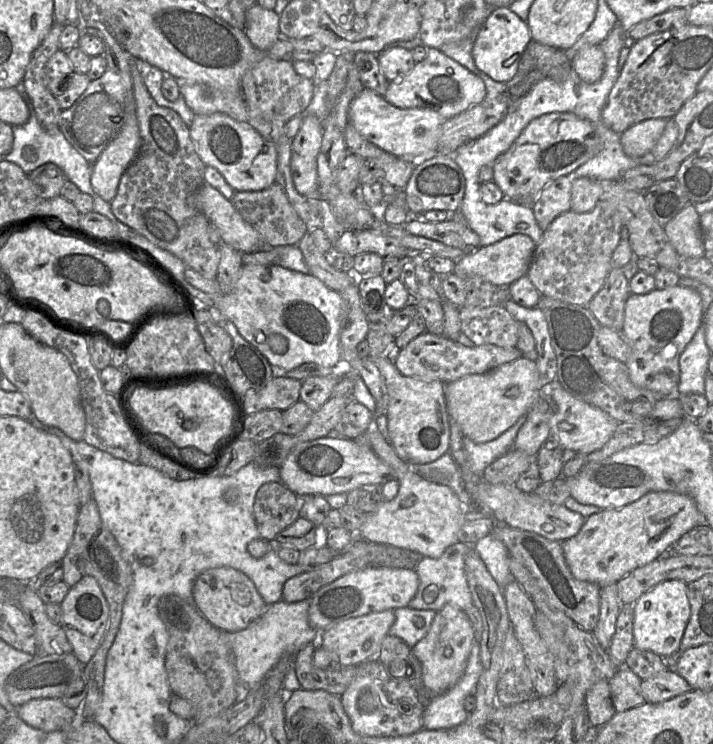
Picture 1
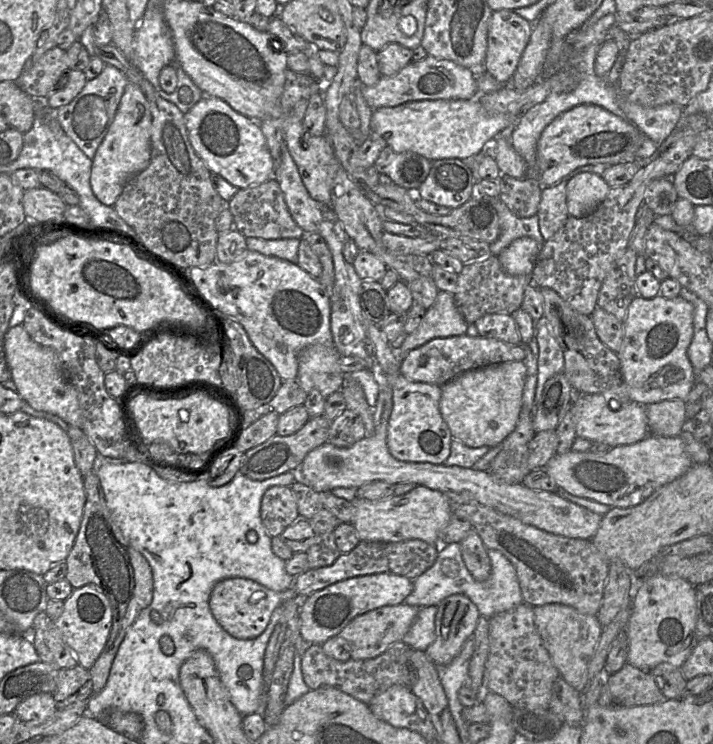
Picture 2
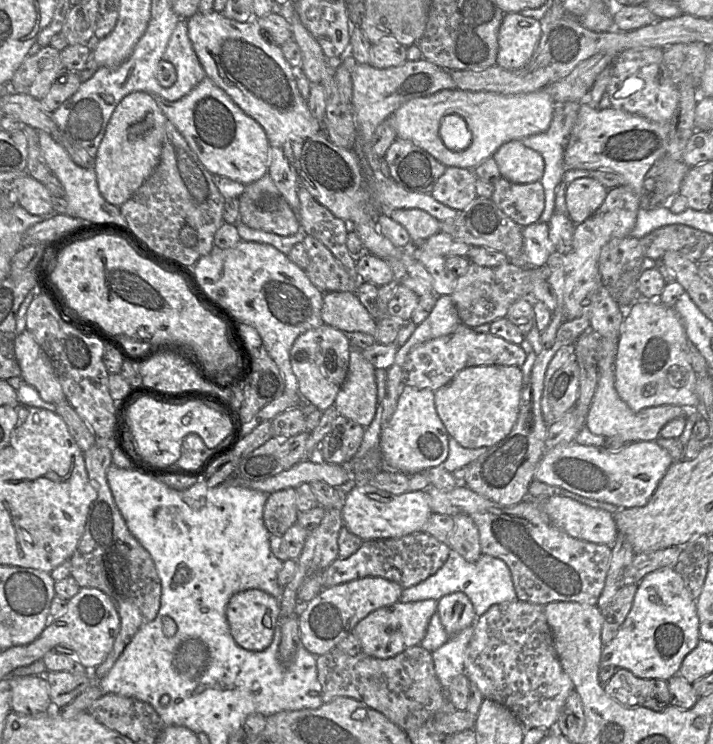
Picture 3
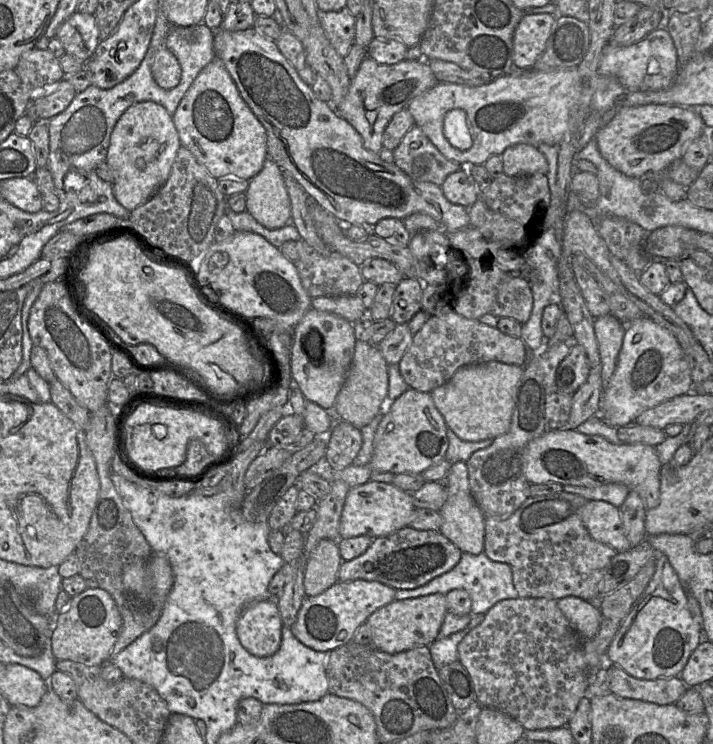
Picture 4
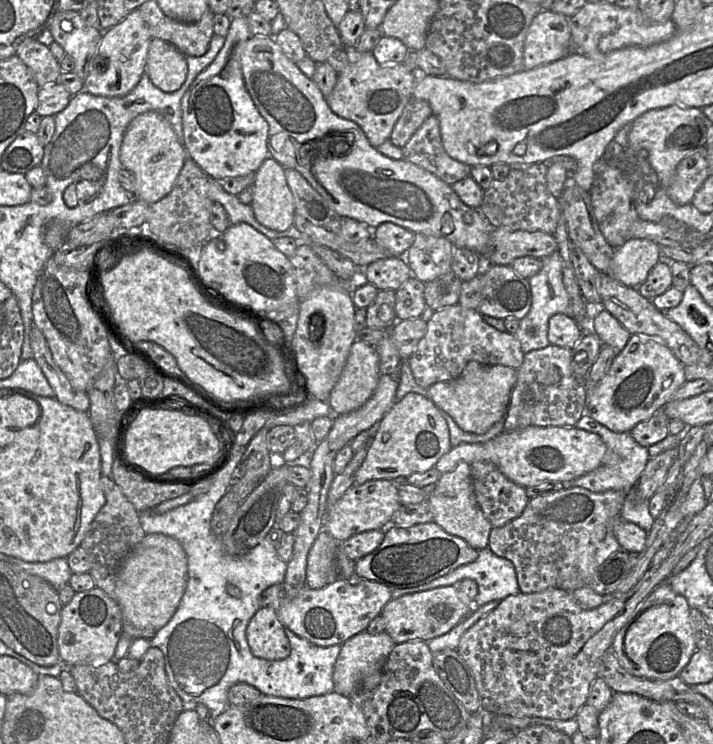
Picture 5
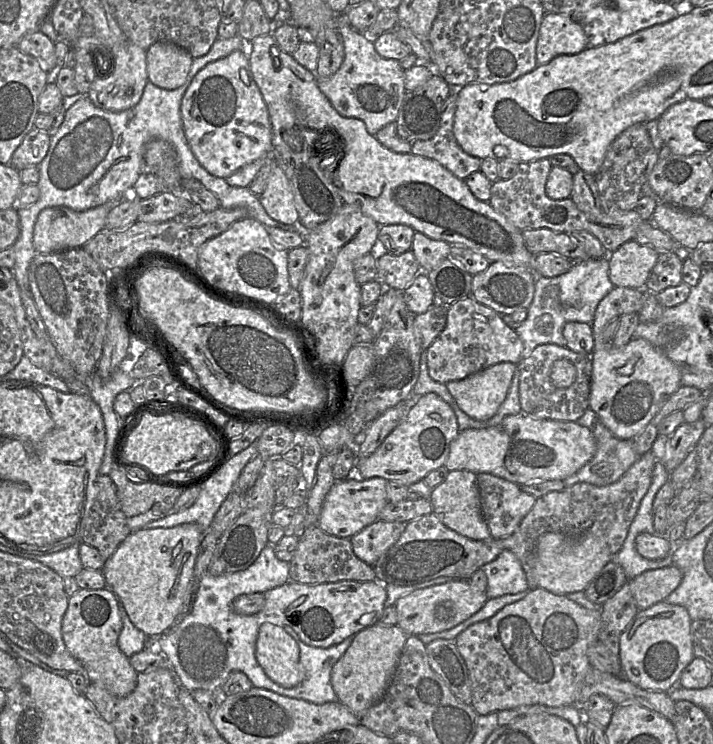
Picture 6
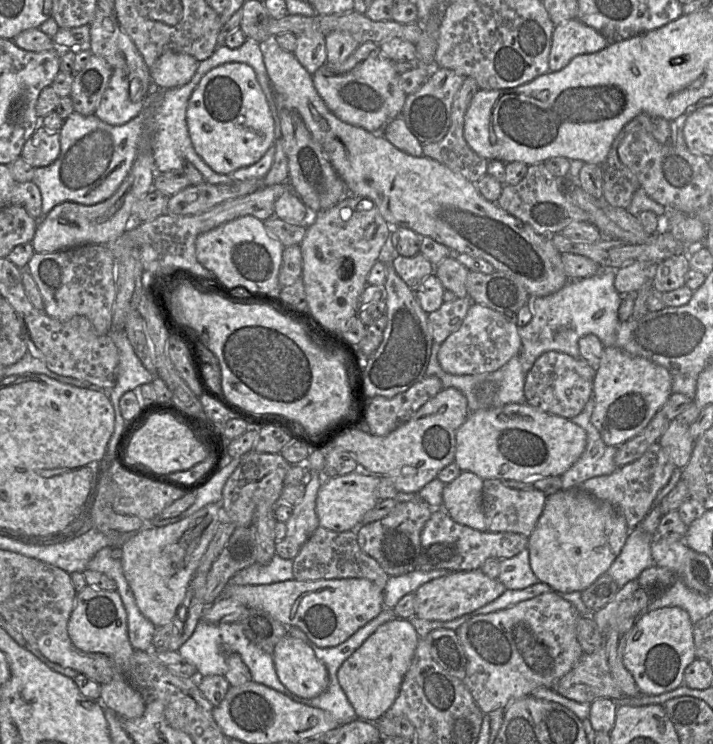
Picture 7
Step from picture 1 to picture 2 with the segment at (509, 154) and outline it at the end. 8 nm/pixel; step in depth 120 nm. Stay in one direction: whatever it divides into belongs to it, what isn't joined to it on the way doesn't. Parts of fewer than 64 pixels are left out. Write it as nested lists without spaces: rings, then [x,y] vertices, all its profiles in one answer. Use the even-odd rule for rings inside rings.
[[[582,104],[579,106],[576,106],[570,110],[567,110],[557,116],[551,123],[549,123],[546,128],[541,133],[541,136],[537,142],[537,148],[536,148],[536,170],[531,170],[529,176],[531,174],[535,174],[536,172],[536,179],[539,181],[539,183],[542,185],[542,187],[550,187],[555,185],[556,183],[560,182],[561,180],[566,180],[566,177],[575,169],[578,167],[586,166],[586,165],[593,165],[593,164],[609,164],[609,165],[616,165],[621,163],[627,163],[627,162],[633,162],[637,160],[636,152],[639,148],[640,141],[642,138],[642,133],[637,129],[637,127],[629,122],[626,118],[621,118],[608,110],[594,105],[594,104]]]

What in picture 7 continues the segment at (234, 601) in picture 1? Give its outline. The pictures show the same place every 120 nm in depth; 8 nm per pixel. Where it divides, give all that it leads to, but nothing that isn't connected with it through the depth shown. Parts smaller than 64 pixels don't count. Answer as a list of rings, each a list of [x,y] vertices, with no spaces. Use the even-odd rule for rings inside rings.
[[[288,633],[277,642],[271,655],[279,680],[295,695],[310,699],[327,689],[326,666],[301,639]]]

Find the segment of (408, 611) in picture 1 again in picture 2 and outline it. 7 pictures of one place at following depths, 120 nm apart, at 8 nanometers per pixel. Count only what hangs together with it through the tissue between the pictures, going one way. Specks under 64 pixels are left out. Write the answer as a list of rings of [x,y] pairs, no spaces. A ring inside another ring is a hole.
[[[437,606],[420,607],[409,631],[401,642],[413,649],[425,652],[435,641],[435,616]]]

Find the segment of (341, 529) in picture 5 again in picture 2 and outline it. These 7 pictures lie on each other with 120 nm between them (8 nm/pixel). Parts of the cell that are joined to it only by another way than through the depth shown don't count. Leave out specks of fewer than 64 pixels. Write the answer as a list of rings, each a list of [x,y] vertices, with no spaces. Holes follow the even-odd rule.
[[[423,485],[402,495],[392,495],[380,500],[355,498],[352,524],[360,541],[399,542],[420,539],[430,544],[439,543],[439,533],[448,524],[451,516],[451,501],[440,491]]]

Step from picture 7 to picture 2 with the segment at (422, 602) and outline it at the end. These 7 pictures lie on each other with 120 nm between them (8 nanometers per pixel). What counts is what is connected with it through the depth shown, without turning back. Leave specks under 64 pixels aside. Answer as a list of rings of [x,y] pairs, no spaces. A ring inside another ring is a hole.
[[[387,605],[361,614],[352,619],[338,634],[351,645],[351,659],[373,659],[395,643],[401,642],[414,622],[420,607],[407,605]]]

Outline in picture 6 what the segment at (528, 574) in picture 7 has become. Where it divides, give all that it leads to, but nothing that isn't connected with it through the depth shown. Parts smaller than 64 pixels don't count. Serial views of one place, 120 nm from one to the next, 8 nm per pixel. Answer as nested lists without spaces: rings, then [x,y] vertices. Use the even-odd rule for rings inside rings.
[[[510,550],[502,552],[481,567],[487,576],[485,593],[490,598],[529,590],[525,572],[519,559]]]

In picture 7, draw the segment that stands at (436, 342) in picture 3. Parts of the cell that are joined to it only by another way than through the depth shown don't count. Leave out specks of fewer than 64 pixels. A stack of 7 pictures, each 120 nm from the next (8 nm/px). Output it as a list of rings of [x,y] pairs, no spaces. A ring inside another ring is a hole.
[[[473,303],[460,328],[440,345],[438,362],[442,370],[453,375],[474,375],[493,372],[512,357],[519,356],[522,342],[516,326],[503,313],[482,304]]]

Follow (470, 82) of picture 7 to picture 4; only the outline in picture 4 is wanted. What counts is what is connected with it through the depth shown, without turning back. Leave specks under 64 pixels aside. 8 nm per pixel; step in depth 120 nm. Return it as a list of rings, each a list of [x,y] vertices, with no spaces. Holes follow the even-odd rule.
[[[414,125],[402,138],[400,144],[393,151],[394,164],[405,172],[412,180],[419,182],[431,182],[439,187],[446,177],[459,170],[462,165],[447,159],[436,148],[431,140],[424,134],[422,129]]]

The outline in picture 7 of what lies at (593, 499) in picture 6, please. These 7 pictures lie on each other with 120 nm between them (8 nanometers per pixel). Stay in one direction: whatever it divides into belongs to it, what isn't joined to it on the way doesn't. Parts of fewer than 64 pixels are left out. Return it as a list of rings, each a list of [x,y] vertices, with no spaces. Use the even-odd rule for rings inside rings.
[[[656,442],[639,459],[618,468],[609,475],[590,478],[577,489],[613,506],[624,516],[629,531],[632,531],[651,510],[658,492],[669,482],[675,468],[675,464],[659,442]]]

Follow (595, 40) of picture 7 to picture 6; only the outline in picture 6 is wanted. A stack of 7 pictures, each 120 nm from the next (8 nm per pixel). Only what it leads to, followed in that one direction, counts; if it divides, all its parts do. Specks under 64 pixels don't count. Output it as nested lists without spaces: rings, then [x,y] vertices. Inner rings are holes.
[[[554,13],[544,14],[536,44],[538,65],[544,65],[560,55],[578,54],[587,47],[586,34],[572,17]]]

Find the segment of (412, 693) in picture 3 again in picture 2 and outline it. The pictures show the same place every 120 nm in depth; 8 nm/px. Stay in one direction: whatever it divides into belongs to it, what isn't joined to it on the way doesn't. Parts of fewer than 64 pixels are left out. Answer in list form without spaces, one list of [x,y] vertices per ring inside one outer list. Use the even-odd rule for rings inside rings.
[[[398,642],[373,659],[338,661],[327,656],[321,645],[310,645],[302,656],[303,679],[310,690],[335,688],[368,705],[376,695],[393,685],[410,687],[414,684],[414,674],[409,674],[406,662],[406,653],[410,649],[405,643]]]

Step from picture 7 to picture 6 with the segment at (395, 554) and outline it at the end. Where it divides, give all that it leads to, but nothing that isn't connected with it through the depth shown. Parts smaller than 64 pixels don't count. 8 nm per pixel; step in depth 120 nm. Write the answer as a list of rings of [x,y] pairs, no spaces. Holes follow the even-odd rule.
[[[376,520],[350,538],[353,553],[371,567],[399,539],[406,527],[403,522]]]

